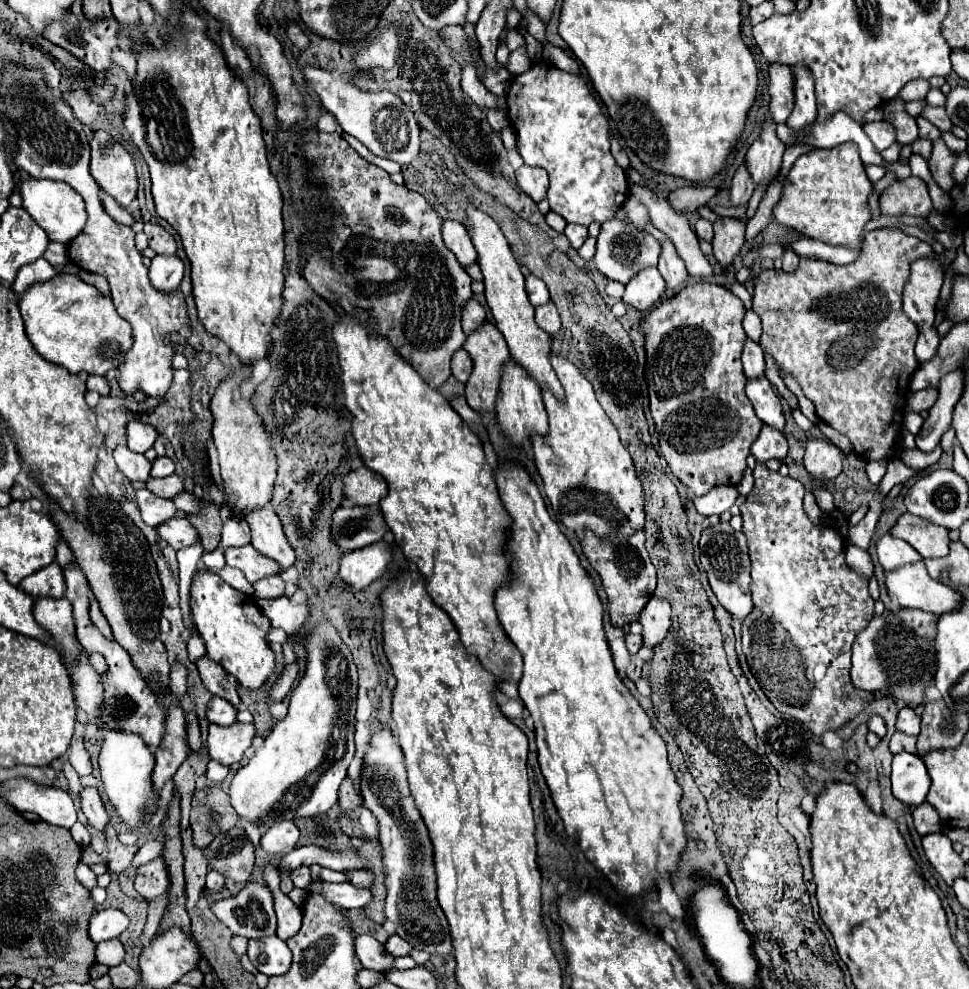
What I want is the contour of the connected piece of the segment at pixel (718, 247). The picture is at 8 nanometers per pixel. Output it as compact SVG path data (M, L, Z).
M721 217L715 225L715 237L711 241L713 255L719 261L723 269L727 269L733 259L739 255L743 243L745 243L745 225L731 217Z

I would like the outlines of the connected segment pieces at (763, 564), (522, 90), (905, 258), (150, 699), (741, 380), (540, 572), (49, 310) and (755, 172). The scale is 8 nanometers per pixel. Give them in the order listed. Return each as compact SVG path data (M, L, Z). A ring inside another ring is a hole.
M757 463L753 477L755 487L741 505L743 533L751 557L751 591L755 605L751 615L743 621L743 653L753 677L779 713L797 719L815 735L837 731L857 717L865 709L865 703L873 701L871 691L853 687L849 677L851 645L857 633L863 631L873 617L875 601L867 591L869 581L845 563L845 541L831 523L825 523L829 517L821 519L821 527L815 527L809 521L803 511L805 489L797 479L771 473L761 463Z
M533 65L529 71L517 75L507 91L507 115L517 135L517 151L523 161L531 167L541 167L549 173L547 201L551 211L559 213L567 223L579 223L589 227L595 223L605 223L617 215L623 207L629 185L623 169L615 163L609 151L609 123L603 115L601 103L589 91L581 75L565 73L553 65Z
M883 227L883 229L873 229L865 235L865 243L863 243L863 251L857 257L857 261L849 263L849 265L833 265L821 259L809 259L809 257L801 257L799 267L795 273L785 273L785 271L763 271L755 283L755 293L753 293L753 311L761 317L763 321L763 335L761 335L761 347L763 351L771 353L775 357L775 363L779 367L779 371L787 371L795 377L795 381L801 385L805 397L809 401L813 401L817 417L823 419L825 423L829 423L835 431L839 431L841 435L845 435L851 441L853 453L865 461L879 461L879 459L887 459L893 455L897 441L899 441L899 431L903 427L903 415L905 415L905 401L907 401L907 389L909 389L909 379L911 375L917 371L919 361L915 357L915 341L917 341L917 325L905 315L903 305L901 305L901 293L903 287L909 279L909 265L915 259L923 259L923 257L931 257L935 259L935 251L931 249L929 243L911 237L907 233L903 233L901 229L891 229L891 227Z
M75 563L65 569L65 583L67 583L65 597L73 605L75 635L79 639L79 643L91 653L101 653L109 663L109 671L103 673L103 685L105 685L105 701L103 701L103 713L101 713L103 723L111 729L137 733L137 735L143 737L143 741L149 747L157 749L163 735L165 735L167 705L147 687L147 683L143 681L143 677L135 669L129 653L115 639L103 637L101 631L91 623L91 617L89 617L89 585L87 585L85 575L81 573L81 569Z
M695 283L695 285L687 285L679 295L675 295L669 301L663 301L659 307L655 307L641 323L641 333L645 335L645 351L647 351L647 367L645 367L645 375L647 375L647 385L649 385L649 399L651 399L651 415L653 421L657 425L659 431L659 447L661 453L669 465L669 469L673 471L673 475L687 485L697 497L705 495L711 487L717 485L737 485L743 477L743 471L747 467L745 459L751 453L751 443L757 439L759 431L761 431L761 419L755 415L751 401L745 395L745 383L747 377L743 373L743 365L741 365L741 353L743 353L743 343L747 339L745 331L743 331L743 317L745 317L745 305L741 303L741 299L737 295L733 295L729 289L715 285L715 283ZM703 349L709 349L709 357L705 359L705 369L703 369Z
M503 463L499 465L499 469L495 471L495 479L499 485L499 495L501 501L505 505L505 509L509 511L515 527L511 527L509 533L509 545L507 545L507 553L511 555L511 571L515 573L513 583L509 587L501 587L495 595L495 607L497 607L497 615L499 621L503 625L503 629L507 631L509 639L517 645L517 649L523 655L525 661L525 671L519 683L519 697L523 699L525 707L531 713L533 725L535 725L535 739L537 739L537 759L539 759L539 767L541 773L551 789L551 797L553 803L557 807L559 817L565 823L565 831L569 837L573 837L581 851L585 853L587 861L591 861L607 879L609 883L625 897L639 897L643 893L655 891L657 883L661 879L671 879L677 871L679 871L679 863L681 863L681 853L687 847L687 835L685 835L685 823L683 823L683 815L679 809L679 801L683 797L681 793L681 785L677 783L675 773L671 771L671 765L667 761L667 749L665 749L665 741L661 739L661 735L653 729L651 719L647 717L647 713L643 711L643 707L639 705L639 701L631 695L631 691L623 685L623 681L617 677L615 665L613 665L613 657L603 633L603 605L599 601L599 595L595 591L593 579L587 575L587 571L579 565L579 557L575 555L573 547L569 545L569 541L565 539L565 535L559 531L557 523L549 517L545 501L537 489L537 485L533 483L533 479L529 477L529 473L513 463Z
M55 275L49 281L35 283L23 293L19 309L25 323L25 333L37 349L37 353L47 361L65 367L69 373L85 371L93 375L105 375L109 369L117 369L119 363L123 363L125 353L133 345L131 325L123 317L119 317L119 313L113 307L113 301L101 291L97 291L93 285L83 283L77 275Z
M765 119L763 131L759 139L745 153L745 167L757 187L765 187L781 169L781 157L785 153L785 145L779 141L775 133L773 119Z

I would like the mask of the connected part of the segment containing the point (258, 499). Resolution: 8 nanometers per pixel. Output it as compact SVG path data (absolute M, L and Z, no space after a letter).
M241 365L239 373L223 381L211 399L211 413L215 417L213 441L219 453L227 505L235 515L247 515L247 511L255 511L255 507L265 507L271 501L273 481L277 475L271 437L265 431L261 417L255 413L251 399L243 399L239 393L239 385L245 377L251 377L251 365Z

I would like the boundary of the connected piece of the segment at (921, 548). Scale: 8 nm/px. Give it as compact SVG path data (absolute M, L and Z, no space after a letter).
M903 513L889 533L907 541L923 559L937 559L949 553L949 531L911 513Z

